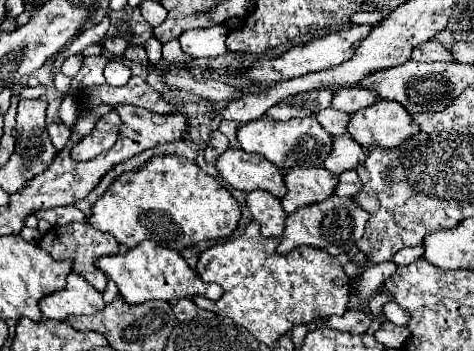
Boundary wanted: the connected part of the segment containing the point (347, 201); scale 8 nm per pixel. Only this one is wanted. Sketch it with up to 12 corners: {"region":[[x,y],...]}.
{"region":[[333,194],[287,216],[277,252],[331,256],[363,236],[365,210]]}

